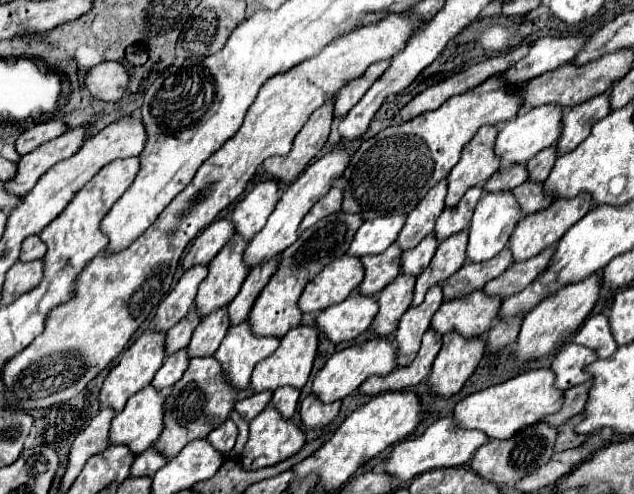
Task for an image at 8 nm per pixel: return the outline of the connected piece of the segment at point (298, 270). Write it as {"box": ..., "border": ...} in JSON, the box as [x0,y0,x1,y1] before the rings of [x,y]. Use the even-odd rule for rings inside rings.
{"box":[249,212,363,338],"border":[[[335,212],[327,218],[323,218],[319,224],[307,228],[307,232],[301,232],[297,242],[283,250],[277,270],[273,272],[273,276],[269,278],[267,286],[257,296],[257,300],[249,312],[249,326],[251,326],[251,332],[255,336],[281,338],[283,334],[287,334],[289,330],[293,330],[301,324],[301,310],[297,306],[297,300],[299,300],[303,288],[327,264],[331,264],[333,260],[341,258],[347,252],[347,248],[353,240],[353,234],[359,230],[361,224],[363,224],[363,220],[359,220],[359,216]]]}

